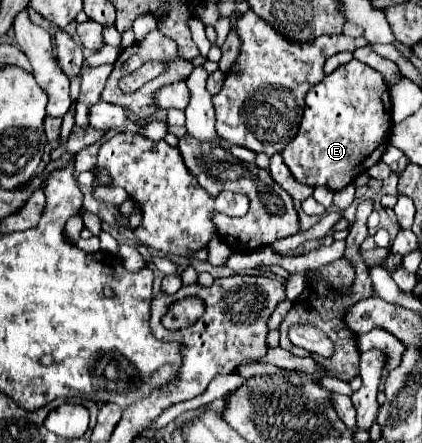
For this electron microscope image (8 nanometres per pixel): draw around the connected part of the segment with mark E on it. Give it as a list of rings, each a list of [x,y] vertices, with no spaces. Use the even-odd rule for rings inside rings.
[[[353,59],[309,89],[299,133],[281,155],[297,181],[311,187],[327,185],[337,191],[383,157],[389,127],[391,99],[383,77],[369,65]]]

